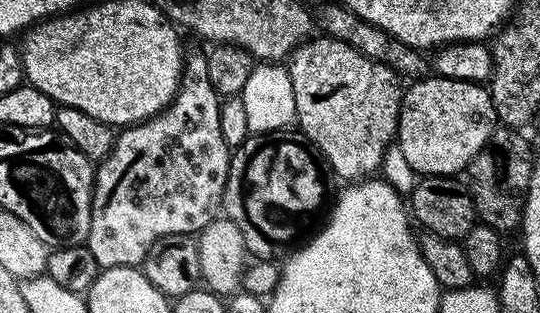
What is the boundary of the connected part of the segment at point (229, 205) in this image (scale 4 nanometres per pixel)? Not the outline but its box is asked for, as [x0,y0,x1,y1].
[221,148,331,261]

